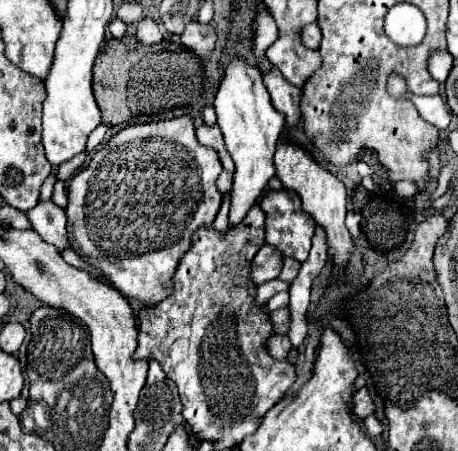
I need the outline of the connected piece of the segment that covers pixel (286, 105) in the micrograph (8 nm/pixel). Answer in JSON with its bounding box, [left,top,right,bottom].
[264,68,302,128]

